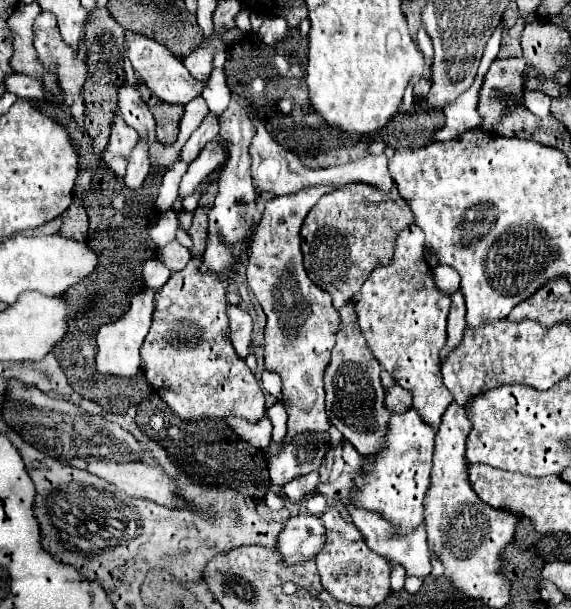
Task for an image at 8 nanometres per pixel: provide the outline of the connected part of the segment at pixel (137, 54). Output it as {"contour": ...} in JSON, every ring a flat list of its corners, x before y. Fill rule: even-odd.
{"contour":[[131,34,131,40,125,42,125,48,127,48,127,54,129,54,129,60,133,64,133,68,137,70,137,74,141,76,141,80,147,84,147,88,151,88,163,102,169,102,169,104,189,104,193,98,197,98,203,90,203,82,197,82,189,72,187,68,183,66,183,62,179,58,175,58,163,44,147,38,147,36,141,36,141,34]]}

